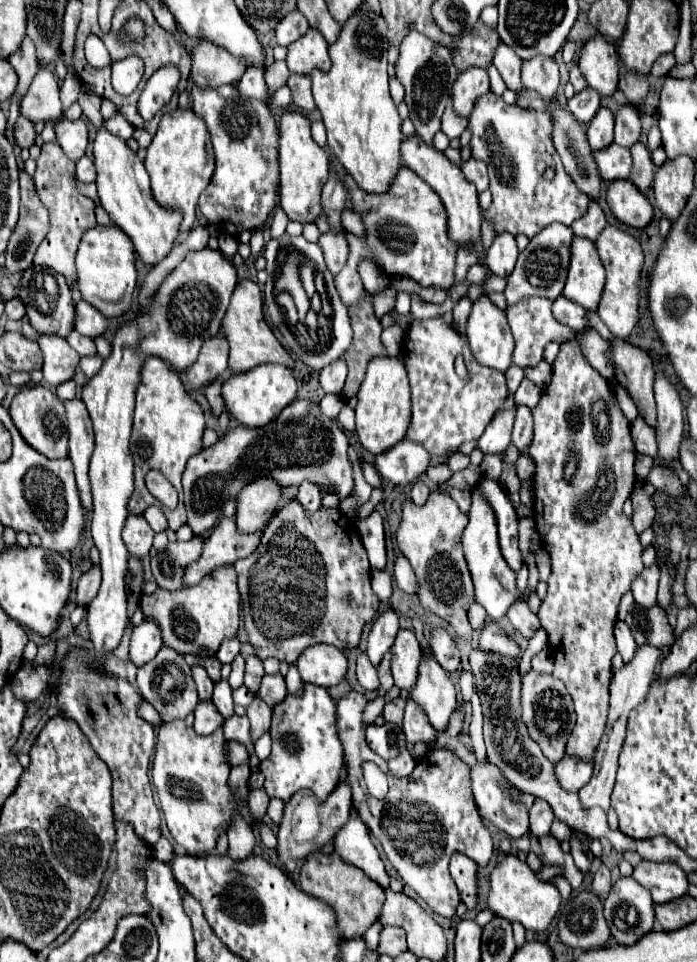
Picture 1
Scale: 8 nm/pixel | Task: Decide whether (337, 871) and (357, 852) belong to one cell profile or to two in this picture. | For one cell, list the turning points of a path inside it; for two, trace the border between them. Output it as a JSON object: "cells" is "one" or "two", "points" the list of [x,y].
{"cells":"two","points":[[334,853],[342,861],[347,862],[347,864],[363,870],[369,878],[372,878],[384,889]]}

